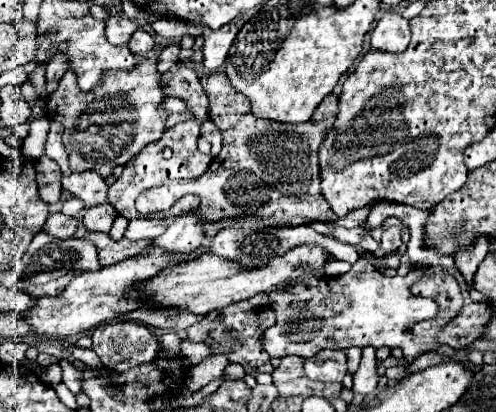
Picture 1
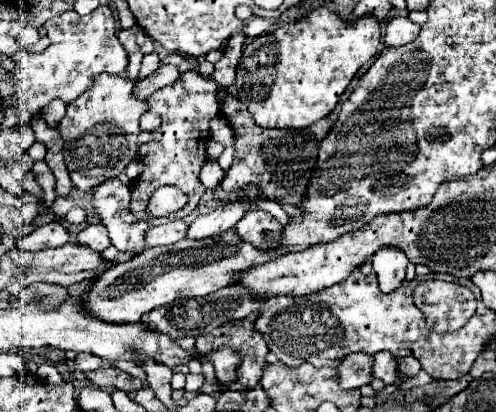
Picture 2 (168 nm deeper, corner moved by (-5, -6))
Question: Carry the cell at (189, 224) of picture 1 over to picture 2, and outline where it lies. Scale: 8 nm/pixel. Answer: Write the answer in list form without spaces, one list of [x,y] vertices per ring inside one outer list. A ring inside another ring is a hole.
[[[236,199],[228,205],[222,205],[216,211],[194,219],[190,223],[188,237],[190,239],[202,239],[202,237],[210,237],[210,235],[218,235],[222,231],[228,231],[228,229],[236,227],[236,223],[248,211],[250,211],[250,201],[244,201],[244,199]]]

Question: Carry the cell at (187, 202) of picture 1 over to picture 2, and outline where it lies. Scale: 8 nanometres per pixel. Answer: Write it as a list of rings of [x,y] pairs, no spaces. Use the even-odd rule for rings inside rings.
[[[186,71],[178,77],[178,81],[174,81],[168,87],[162,87],[158,91],[154,91],[148,97],[148,111],[160,115],[162,125],[154,131],[154,139],[144,143],[140,147],[140,161],[144,163],[144,173],[136,179],[134,189],[132,189],[132,213],[142,219],[142,221],[152,221],[152,225],[160,225],[172,219],[182,219],[184,215],[188,215],[198,199],[204,193],[204,187],[198,179],[202,165],[206,163],[206,141],[208,141],[208,123],[212,117],[218,115],[218,99],[216,99],[216,83],[210,77],[202,77],[198,71]],[[162,185],[176,185],[180,187],[186,197],[188,203],[178,211],[178,213],[170,213],[166,217],[150,217],[146,213],[150,195],[154,189],[162,187]]]

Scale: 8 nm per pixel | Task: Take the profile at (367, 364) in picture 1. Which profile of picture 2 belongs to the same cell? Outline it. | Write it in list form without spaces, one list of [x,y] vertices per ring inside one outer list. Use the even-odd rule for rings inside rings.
[[[380,351],[378,355],[374,355],[374,377],[382,379],[386,385],[392,385],[396,381],[396,373],[398,373],[398,361],[394,355],[390,355],[388,351]]]

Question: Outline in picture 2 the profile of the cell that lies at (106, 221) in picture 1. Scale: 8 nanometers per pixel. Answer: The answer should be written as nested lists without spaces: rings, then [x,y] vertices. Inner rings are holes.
[[[88,225],[86,229],[82,229],[76,237],[78,245],[86,245],[92,251],[104,251],[110,245],[110,237],[106,235],[106,227],[102,225]]]

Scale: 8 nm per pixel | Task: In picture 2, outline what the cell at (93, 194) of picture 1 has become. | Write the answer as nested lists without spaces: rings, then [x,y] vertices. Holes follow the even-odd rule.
[[[108,179],[96,187],[92,203],[118,251],[132,251],[138,255],[146,249],[144,237],[152,225],[132,215],[128,185],[120,179]]]

